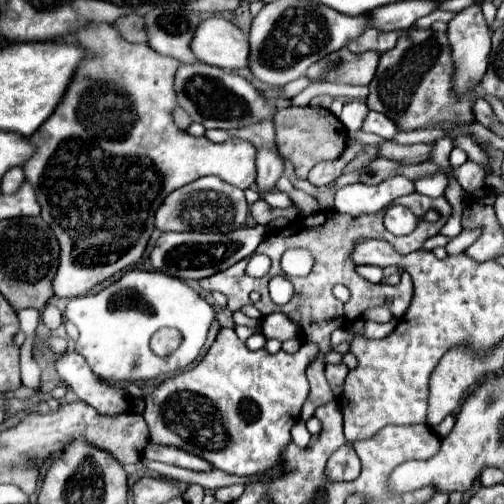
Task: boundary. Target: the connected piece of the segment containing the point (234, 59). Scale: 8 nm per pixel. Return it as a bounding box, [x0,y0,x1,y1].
[192,16,248,70]

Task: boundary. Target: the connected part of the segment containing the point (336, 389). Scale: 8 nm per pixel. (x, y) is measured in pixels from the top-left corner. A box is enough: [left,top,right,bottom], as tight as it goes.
[326,364,348,398]

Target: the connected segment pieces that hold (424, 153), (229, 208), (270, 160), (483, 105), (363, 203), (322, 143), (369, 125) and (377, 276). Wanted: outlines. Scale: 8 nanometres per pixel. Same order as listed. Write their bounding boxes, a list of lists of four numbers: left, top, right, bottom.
[[380,142,434,164],[156,176,248,232],[256,148,284,194],[472,98,494,124],[334,176,414,214],[274,108,346,178],[362,112,398,140],[356,266,384,282]]

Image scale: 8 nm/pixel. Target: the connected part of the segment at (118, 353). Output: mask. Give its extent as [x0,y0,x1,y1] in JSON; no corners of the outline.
[66,270,216,382]

